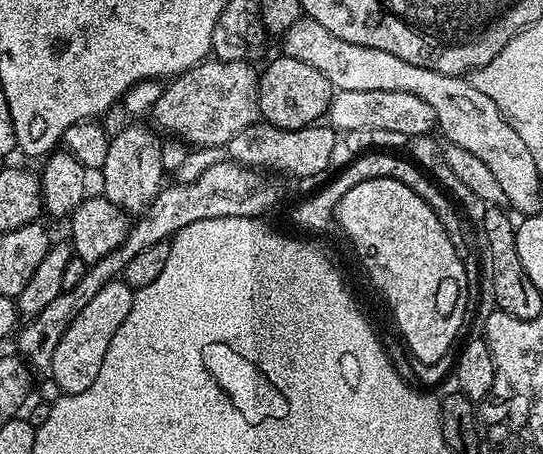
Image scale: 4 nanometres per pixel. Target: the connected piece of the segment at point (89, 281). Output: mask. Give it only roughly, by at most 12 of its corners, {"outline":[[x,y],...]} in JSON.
{"outline":[[225,158],[159,190],[118,249],[90,263],[17,334],[46,371],[85,304],[134,256],[198,220],[258,219],[277,200],[254,169]]}

